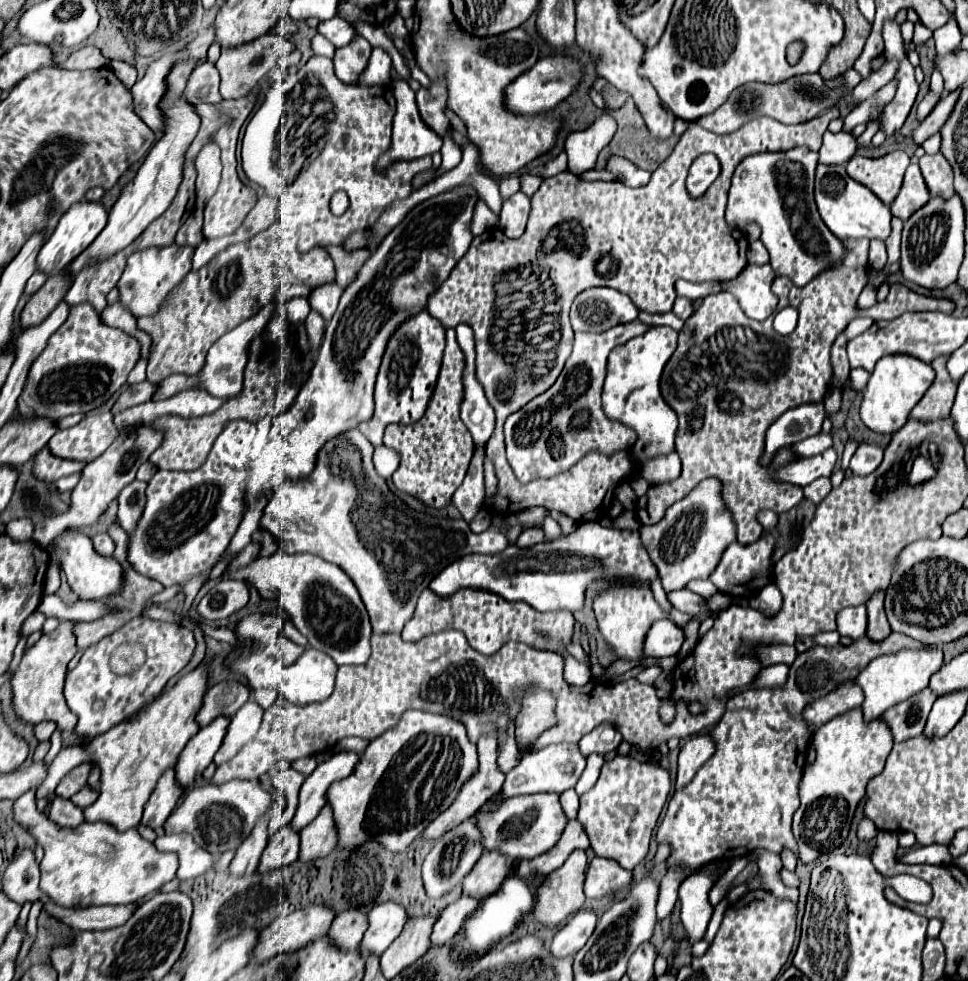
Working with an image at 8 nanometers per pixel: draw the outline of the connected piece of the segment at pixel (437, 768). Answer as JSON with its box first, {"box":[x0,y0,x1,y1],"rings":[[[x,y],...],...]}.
{"box":[327,711,479,851],"rings":[[[407,711],[397,727],[367,745],[349,777],[329,787],[327,805],[333,809],[337,845],[351,849],[377,841],[385,851],[405,851],[427,823],[455,801],[459,787],[467,783],[475,767],[479,767],[477,745],[467,739],[459,721],[425,711]]]}

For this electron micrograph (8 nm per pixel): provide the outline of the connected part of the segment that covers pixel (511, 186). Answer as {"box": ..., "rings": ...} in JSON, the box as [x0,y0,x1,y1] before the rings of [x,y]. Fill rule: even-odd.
{"box":[499,175,519,199],"rings":[[[511,175],[511,177],[503,179],[503,181],[499,183],[499,187],[501,187],[501,197],[503,197],[503,199],[511,197],[511,195],[519,191],[519,179],[517,179],[517,175]]]}

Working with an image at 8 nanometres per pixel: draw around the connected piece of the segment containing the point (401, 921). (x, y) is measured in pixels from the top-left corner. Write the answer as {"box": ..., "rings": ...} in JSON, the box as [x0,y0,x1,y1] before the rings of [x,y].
{"box":[357,901,407,957],"rings":[[[387,901],[387,903],[375,905],[367,917],[369,917],[369,927],[357,951],[363,957],[369,957],[369,955],[379,957],[391,945],[391,941],[397,939],[397,935],[401,933],[407,921],[407,915],[401,905]]]}

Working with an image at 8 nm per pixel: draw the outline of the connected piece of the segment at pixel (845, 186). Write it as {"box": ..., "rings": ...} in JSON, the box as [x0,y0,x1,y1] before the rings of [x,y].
{"box":[815,165,891,239],"rings":[[[817,165],[815,201],[825,225],[843,239],[887,239],[891,235],[891,211],[873,191],[845,173],[845,165]]]}

